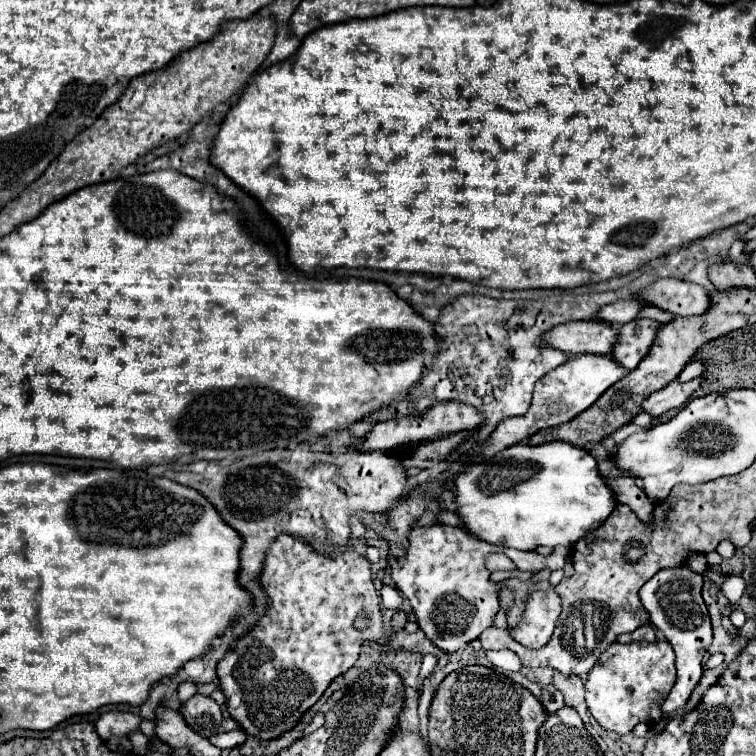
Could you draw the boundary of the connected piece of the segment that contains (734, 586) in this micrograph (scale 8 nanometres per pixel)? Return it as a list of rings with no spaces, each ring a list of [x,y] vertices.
[[[707,566],[707,570],[703,572],[703,576],[707,576],[709,580],[713,580],[718,584],[723,594],[729,598],[731,604],[737,604],[737,602],[739,602],[739,598],[741,598],[746,586],[743,578],[740,576],[725,577],[724,575],[717,574],[715,570],[711,570],[709,566]]]

